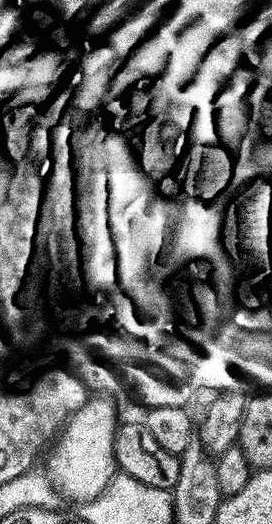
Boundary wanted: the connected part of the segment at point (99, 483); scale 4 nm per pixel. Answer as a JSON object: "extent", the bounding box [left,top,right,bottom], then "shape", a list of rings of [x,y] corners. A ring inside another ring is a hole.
{"extent":[45,397,119,504],"shape":[[[90,397],[80,409],[70,418],[68,423],[54,441],[52,448],[48,451],[47,466],[45,473],[58,491],[62,499],[67,498],[75,501],[75,504],[91,502],[101,496],[106,486],[110,484],[118,471],[117,462],[114,458],[114,434],[119,427],[117,420],[116,401],[110,397]]]}

